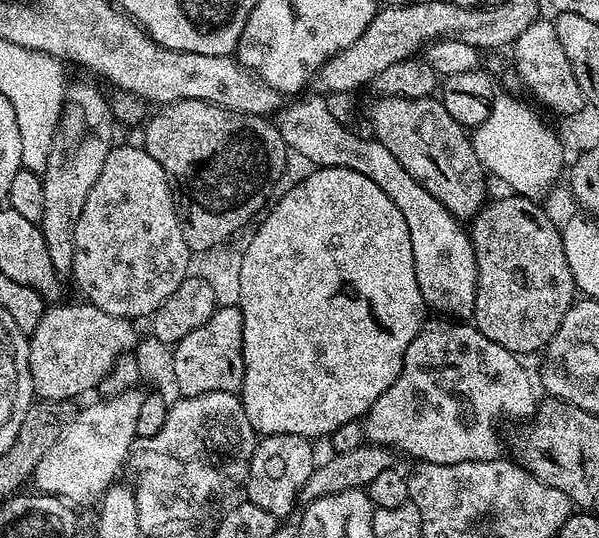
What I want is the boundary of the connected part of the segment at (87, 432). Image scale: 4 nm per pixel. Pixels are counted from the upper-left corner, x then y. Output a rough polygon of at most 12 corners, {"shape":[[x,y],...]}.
{"shape":[[139,387],[81,407],[35,491],[103,497],[138,439]]}

